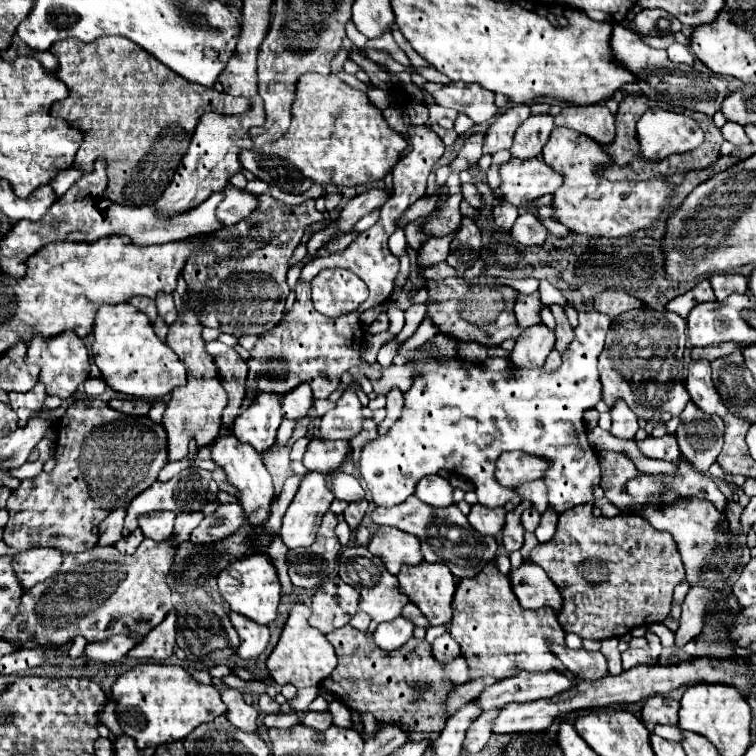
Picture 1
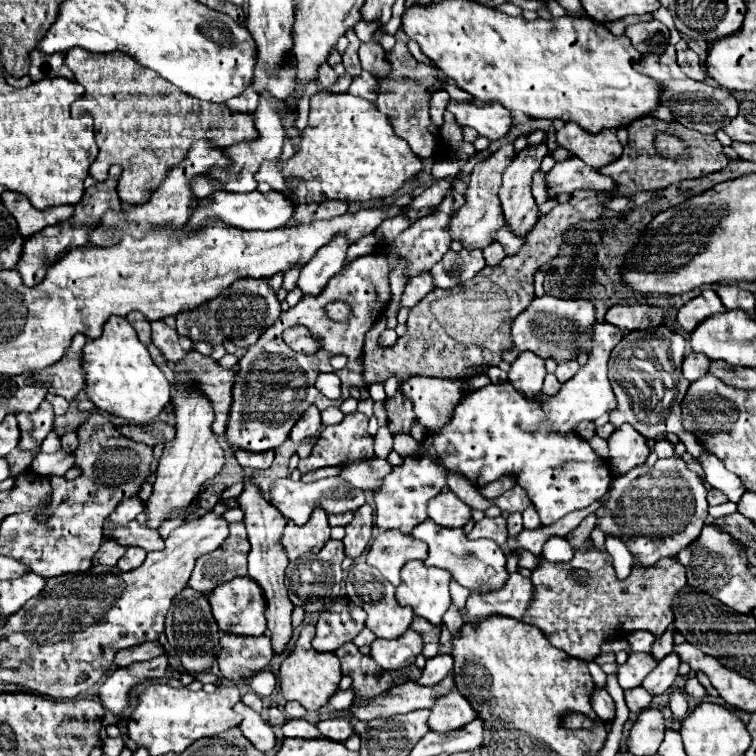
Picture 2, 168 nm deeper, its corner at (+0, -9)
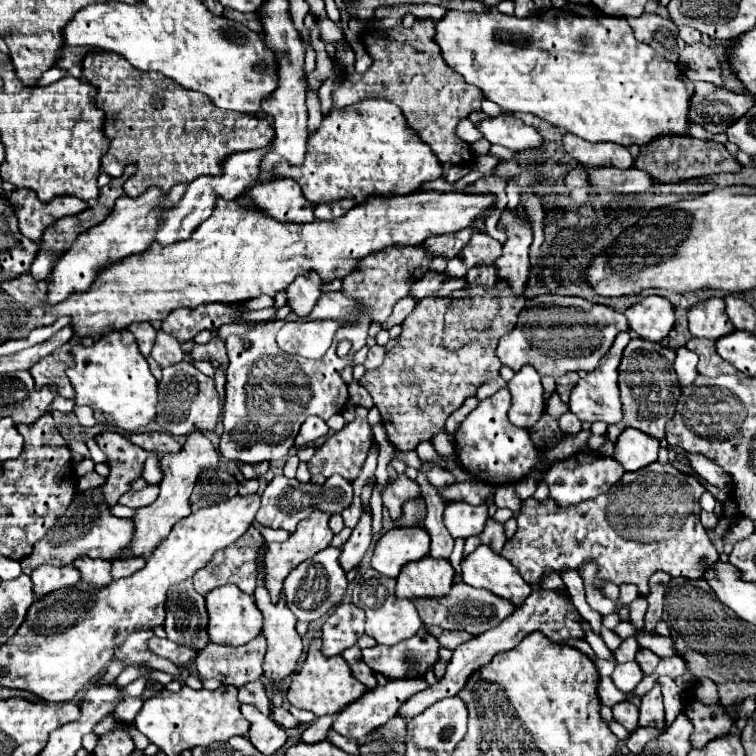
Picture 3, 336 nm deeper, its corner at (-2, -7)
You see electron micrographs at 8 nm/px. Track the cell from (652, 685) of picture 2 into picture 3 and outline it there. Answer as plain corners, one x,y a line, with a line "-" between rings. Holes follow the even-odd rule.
659,682
643,696
639,726
657,726
661,732
665,730
665,726
663,726
663,698
661,698

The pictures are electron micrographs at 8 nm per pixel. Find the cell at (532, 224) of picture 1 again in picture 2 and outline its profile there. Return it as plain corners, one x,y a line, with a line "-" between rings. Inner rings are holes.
503,226
503,228
495,234
495,242
499,242
499,244
503,246
503,250
505,250
507,256
513,256
513,254
517,254
519,248
525,244
525,238
513,234
513,232
509,230
509,226

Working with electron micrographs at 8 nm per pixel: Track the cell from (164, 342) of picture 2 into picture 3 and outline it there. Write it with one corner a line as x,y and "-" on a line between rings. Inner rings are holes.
165,330
157,332
157,340
155,346
151,350
151,356
155,358
155,362
165,368
171,364
177,364
183,360
183,352
181,352
181,344
177,342
177,338
173,334
167,334

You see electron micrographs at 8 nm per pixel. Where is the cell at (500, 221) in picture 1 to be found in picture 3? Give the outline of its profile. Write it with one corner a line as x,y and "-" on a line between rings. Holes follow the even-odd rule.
481,264
469,270
469,284
485,284
493,286
497,280
497,266
495,264

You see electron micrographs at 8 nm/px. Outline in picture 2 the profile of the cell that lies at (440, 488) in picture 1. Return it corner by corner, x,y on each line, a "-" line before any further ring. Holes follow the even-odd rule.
441,492
429,502
429,518
443,528
461,528
471,520
471,508
453,492

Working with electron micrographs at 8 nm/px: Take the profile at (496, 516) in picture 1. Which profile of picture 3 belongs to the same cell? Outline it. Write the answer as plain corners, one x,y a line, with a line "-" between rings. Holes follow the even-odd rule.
489,518
489,520
487,520
487,524
485,524
485,530
483,530
481,534
467,538
467,542
465,542
465,554
473,552
479,544
487,544
487,546
491,546
491,550
493,550
493,552
499,552
499,550
503,548
505,540
507,540
507,538
505,538
503,524
499,524
497,520

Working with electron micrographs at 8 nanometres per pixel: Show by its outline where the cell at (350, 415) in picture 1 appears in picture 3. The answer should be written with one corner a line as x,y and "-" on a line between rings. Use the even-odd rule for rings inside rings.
355,418
345,424
339,432
331,434
323,446
317,448
315,456
307,462
311,474
341,474
349,482
359,476
359,470
367,458
371,446
371,428
365,418

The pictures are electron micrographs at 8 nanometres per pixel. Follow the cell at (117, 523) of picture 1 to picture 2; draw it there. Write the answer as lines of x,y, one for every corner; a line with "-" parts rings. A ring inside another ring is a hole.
127,498
121,500
115,508
115,512
109,516
109,522
113,524
129,524
131,520
137,518
137,514
141,514
145,510
143,502
139,498

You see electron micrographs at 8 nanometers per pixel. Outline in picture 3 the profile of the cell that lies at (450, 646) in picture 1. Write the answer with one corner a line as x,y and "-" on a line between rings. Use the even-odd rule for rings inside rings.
421,676
421,678
401,678
401,680
389,680
385,686
377,686
375,690
367,690
363,696
361,696
361,702
355,702
355,704
349,704
341,714
339,718
333,722
333,730
345,738
353,738
353,740
361,740
363,736
367,736
371,730
375,730
377,726
385,724
391,716
397,714
399,706
403,702
407,702
409,696
425,690
429,684
427,680

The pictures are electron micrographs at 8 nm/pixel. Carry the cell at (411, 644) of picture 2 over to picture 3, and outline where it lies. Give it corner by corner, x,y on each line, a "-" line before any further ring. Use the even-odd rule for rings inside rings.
423,628
409,640
403,640
395,646
373,646
363,650
363,662
373,670
397,678
417,678
425,676
429,664
437,660
439,642
429,636

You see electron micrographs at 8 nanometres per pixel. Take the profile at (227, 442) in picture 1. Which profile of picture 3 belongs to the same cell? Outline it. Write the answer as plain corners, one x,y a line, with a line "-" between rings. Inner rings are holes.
263,540
261,548
259,548
259,556
257,556
257,588
255,588
255,604
257,608
261,610
265,622
263,622
263,634
267,638
267,656
265,656
265,662
263,662
263,670
265,670
265,680
271,682
271,684
277,684
279,680
283,680
285,676
289,676
293,670
295,670
295,664
301,656
301,636
297,634
295,630
295,622
297,618
293,616
293,612
287,608
287,598
285,598
285,592
281,592
281,598
279,602
273,602
269,592
267,592
267,586
265,586
265,552
267,552
267,542

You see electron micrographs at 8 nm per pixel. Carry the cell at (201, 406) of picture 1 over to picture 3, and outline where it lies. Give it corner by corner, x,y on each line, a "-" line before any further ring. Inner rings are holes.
193,430
191,434
187,434
185,444
181,446
179,452
171,452
171,454
163,454
161,456
161,466
163,466
163,480
159,484
159,496
153,504
135,510
135,524
137,524
137,538
133,542
133,550
129,550
129,556
147,556
155,550
155,546
159,544
161,538
165,538
173,524
179,522
181,518
185,518
191,512
191,492
195,488
195,482
199,478
199,474
207,468
217,470
219,468
219,450
211,444
211,440
201,434
199,430

